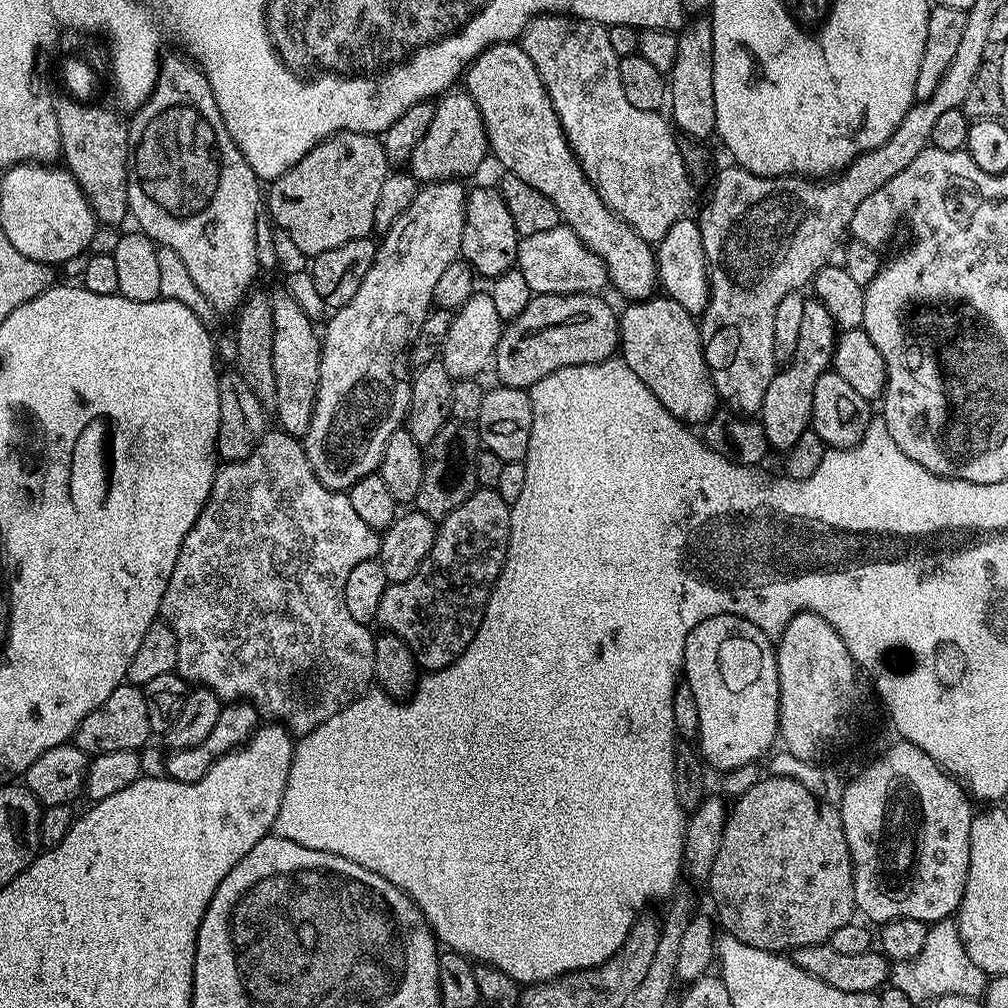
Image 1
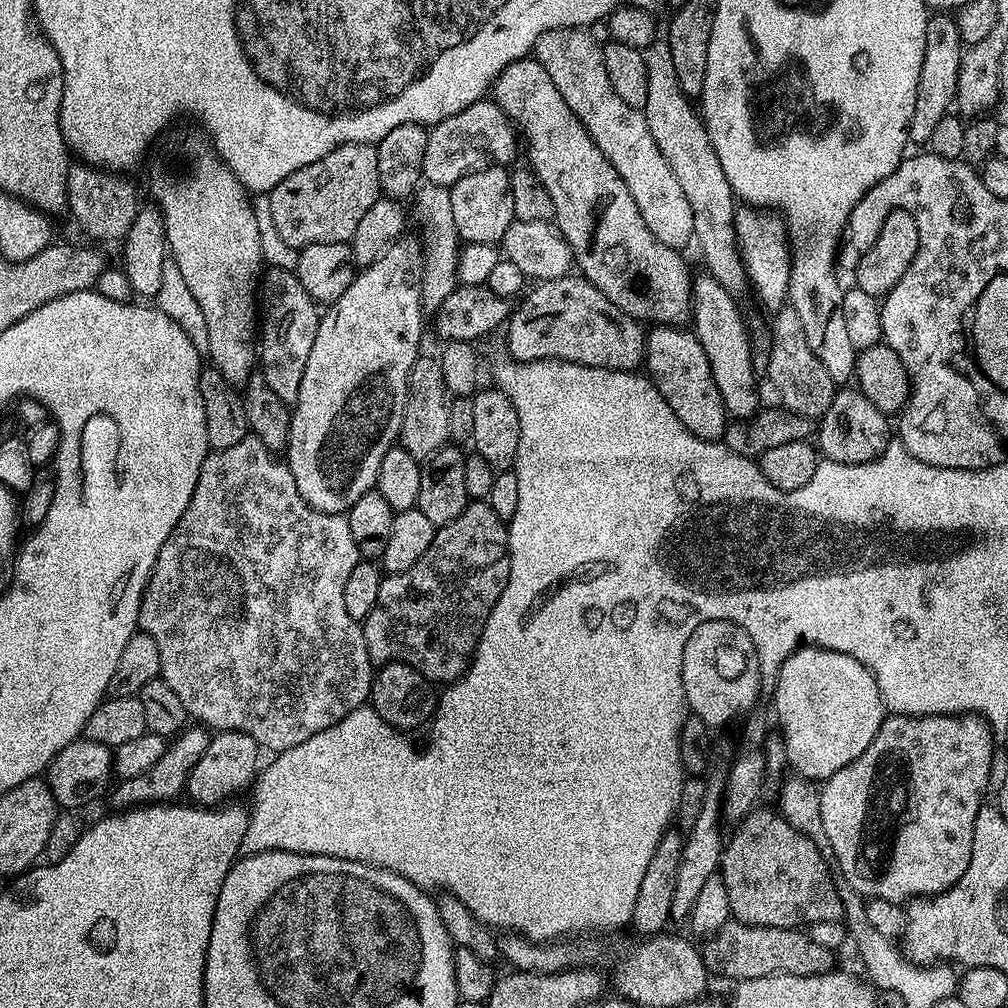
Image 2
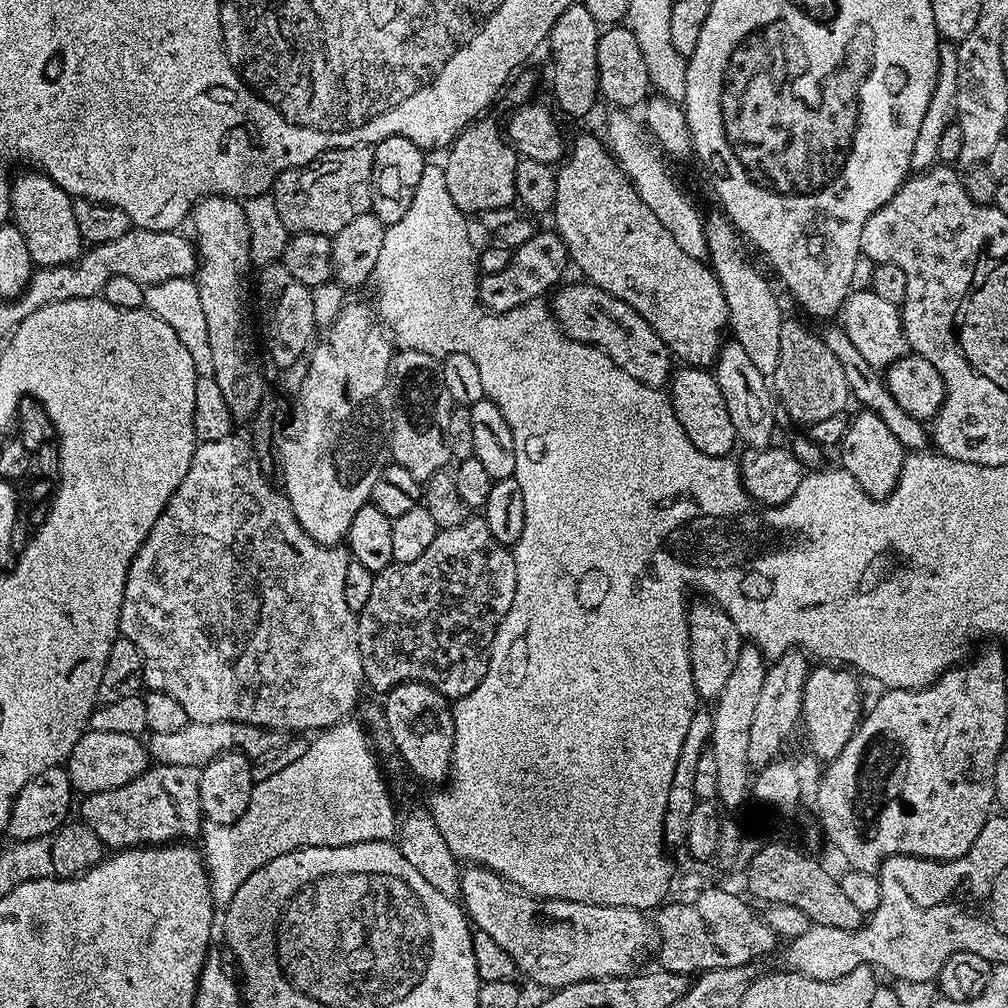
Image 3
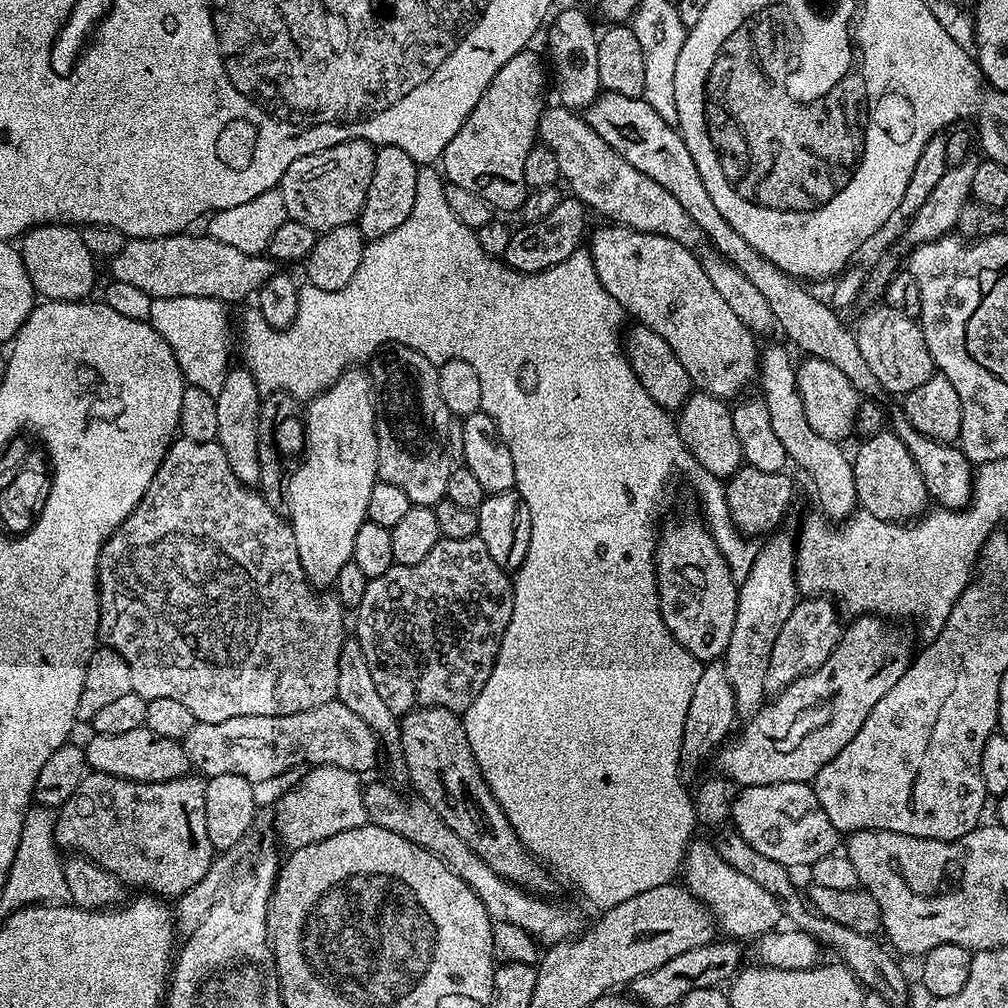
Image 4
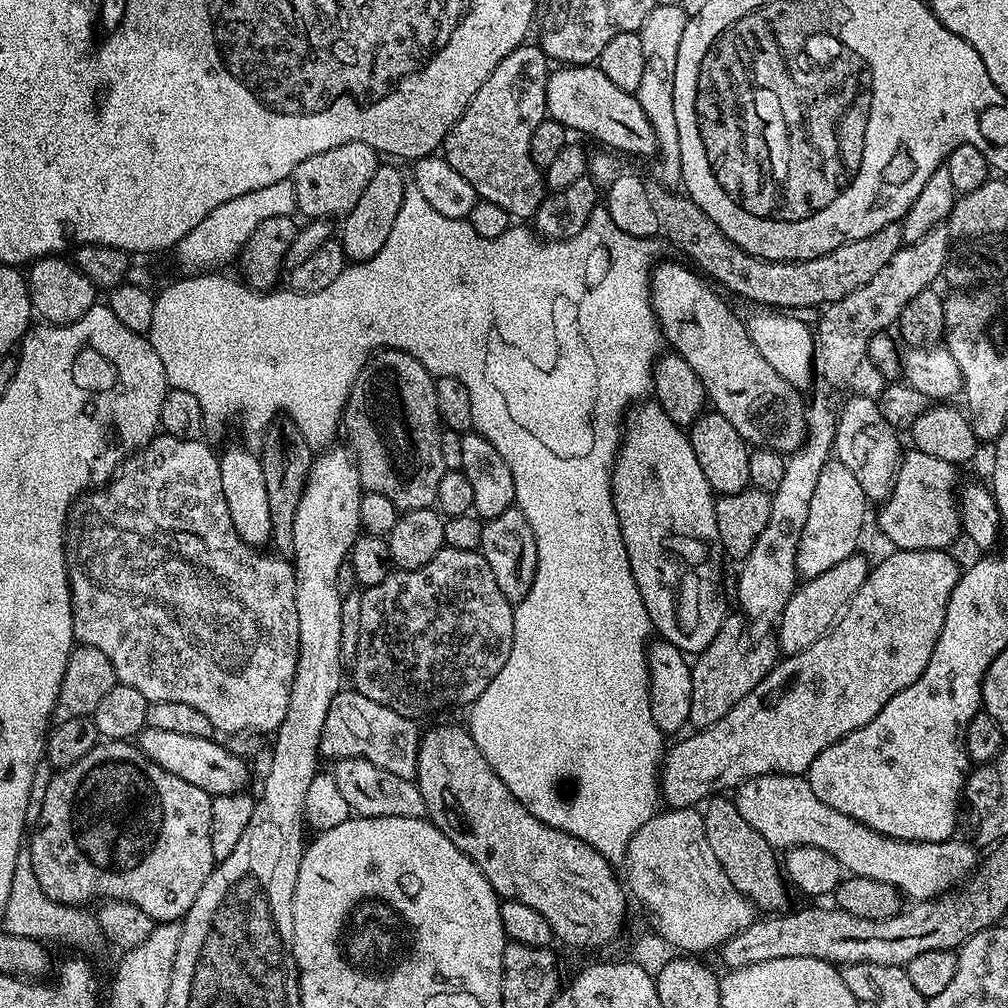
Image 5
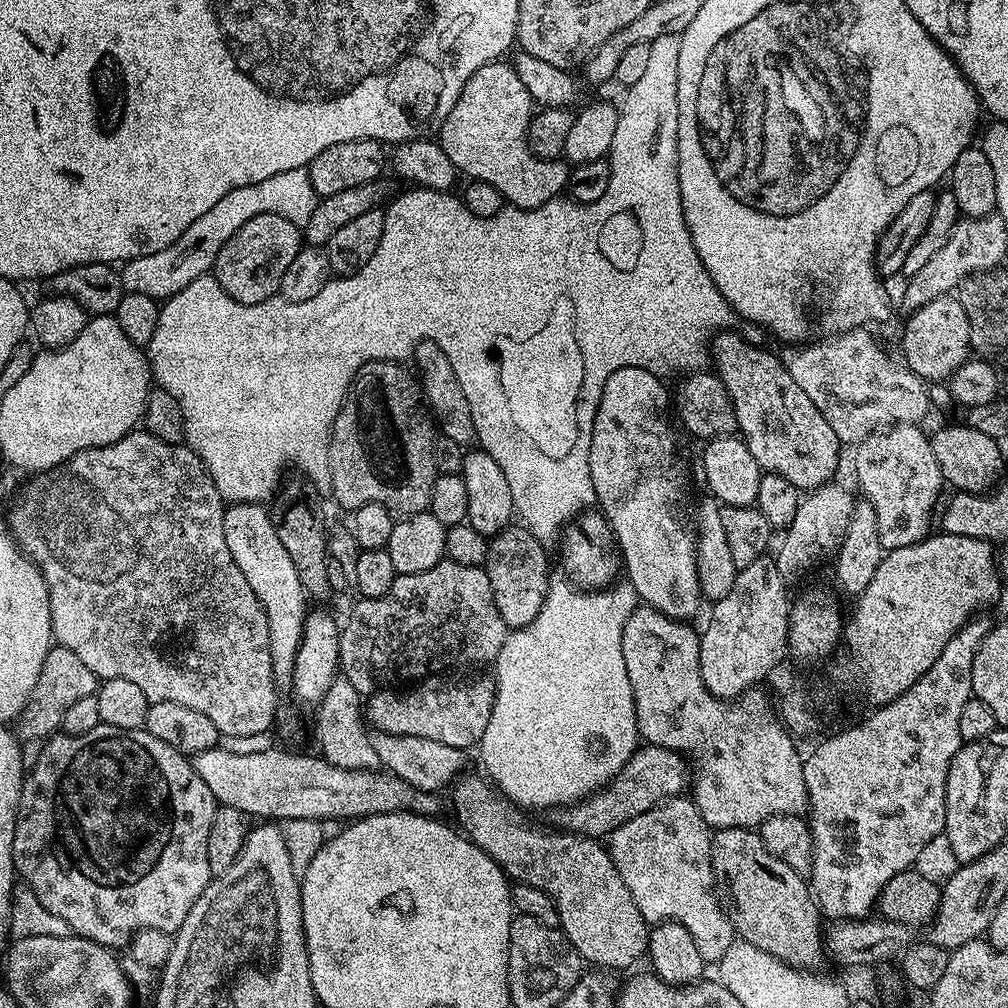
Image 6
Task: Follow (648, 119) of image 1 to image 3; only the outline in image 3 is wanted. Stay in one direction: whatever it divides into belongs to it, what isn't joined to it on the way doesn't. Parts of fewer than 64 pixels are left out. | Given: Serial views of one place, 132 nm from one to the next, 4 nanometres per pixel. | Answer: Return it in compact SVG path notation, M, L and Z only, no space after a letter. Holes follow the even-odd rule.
M624 110L609 111L608 136L606 135L606 147L611 152L620 169L628 175L628 181L634 186L638 198L650 206L654 218L670 230L674 242L678 242L684 253L690 254L690 258L704 260L708 254L708 243L704 233L704 216L694 205L688 201L688 196L676 185L674 177L668 173L664 166L661 153L654 147L649 133L642 127L639 119L631 120L629 113Z

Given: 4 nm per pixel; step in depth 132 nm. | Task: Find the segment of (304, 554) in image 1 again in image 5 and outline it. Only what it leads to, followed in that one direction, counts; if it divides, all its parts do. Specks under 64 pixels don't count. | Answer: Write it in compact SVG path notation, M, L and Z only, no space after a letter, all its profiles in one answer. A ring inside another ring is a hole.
M157 434L145 448L137 450L120 465L103 490L89 490L73 504L68 514L64 553L68 559L68 581L72 591L74 634L80 644L102 650L114 666L117 681L134 686L134 690L149 702L186 702L186 706L194 706L194 710L206 714L217 733L272 734L280 727L282 718L286 718L286 706L290 706L290 692L298 666L296 569L283 555L267 556L264 550L257 550L240 537L230 522L226 494L222 494L220 457L204 443L203 439L183 440Z

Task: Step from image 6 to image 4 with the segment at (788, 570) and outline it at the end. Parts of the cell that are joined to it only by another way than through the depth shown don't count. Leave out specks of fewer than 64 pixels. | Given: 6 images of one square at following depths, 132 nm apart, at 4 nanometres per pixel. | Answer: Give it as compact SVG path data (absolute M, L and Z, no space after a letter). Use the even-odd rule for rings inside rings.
M781 344L770 345L758 356L758 385L760 384L761 392L759 395L766 410L770 410L770 426L774 426L774 435L778 437L778 442L786 446L789 461L793 465L800 464L801 470L812 479L812 484L816 487L816 500L820 503L819 511L833 521L847 521L849 515L858 508L854 490L854 470L849 453L844 453L840 449L843 447L837 441L822 438L822 434L814 434L810 422L806 422L806 410L802 406L800 391L796 386L794 360L792 364L791 358L788 357L789 349Z

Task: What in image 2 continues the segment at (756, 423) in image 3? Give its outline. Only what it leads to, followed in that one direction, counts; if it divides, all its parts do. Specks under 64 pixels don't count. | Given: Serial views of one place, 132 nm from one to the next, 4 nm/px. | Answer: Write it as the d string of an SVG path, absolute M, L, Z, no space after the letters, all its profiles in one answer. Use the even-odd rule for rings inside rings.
M701 274L691 281L692 315L691 327L694 329L702 350L710 362L714 382L722 394L724 409L729 417L745 421L754 417L762 408L760 396L756 393L756 376L752 373L752 344L748 341L748 328L744 316L736 305L737 297L726 290L713 276Z

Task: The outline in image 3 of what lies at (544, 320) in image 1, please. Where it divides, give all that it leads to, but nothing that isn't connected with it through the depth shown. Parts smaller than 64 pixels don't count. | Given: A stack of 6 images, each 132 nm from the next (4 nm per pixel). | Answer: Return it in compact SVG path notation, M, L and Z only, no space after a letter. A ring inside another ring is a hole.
M565 283L555 289L550 307L560 329L571 340L601 348L612 359L614 366L626 370L630 378L651 388L663 389L674 371L674 357L668 351L666 342L654 334L650 322L646 322L646 318L639 316L629 304L614 298L609 292L603 292L597 284L583 283Z

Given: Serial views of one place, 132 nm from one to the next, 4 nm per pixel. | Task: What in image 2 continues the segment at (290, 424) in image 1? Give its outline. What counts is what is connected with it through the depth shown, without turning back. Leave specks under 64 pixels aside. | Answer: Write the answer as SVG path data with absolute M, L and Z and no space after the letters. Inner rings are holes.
M268 268L267 271L261 275L258 281L258 312L262 317L262 327L258 332L258 368L259 371L263 373L266 383L269 384L269 388L274 390L282 402L289 406L295 405L296 399L298 398L298 390L302 386L302 374L306 374L306 358L310 354L310 346L314 346L314 334L318 334L321 313L319 311L316 312L316 308L318 309L317 301L312 300L310 294L306 294L302 282L298 282L295 271L286 268Z

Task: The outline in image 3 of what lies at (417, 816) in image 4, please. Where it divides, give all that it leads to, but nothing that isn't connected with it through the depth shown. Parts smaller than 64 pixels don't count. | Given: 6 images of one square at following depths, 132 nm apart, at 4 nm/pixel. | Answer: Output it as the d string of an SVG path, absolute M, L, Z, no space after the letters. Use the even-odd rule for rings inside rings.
M468 866L461 871L459 899L469 921L479 931L490 934L490 938L494 938L494 942L498 942L498 946L502 946L502 950L506 950L506 954L514 958L521 973L525 972L534 983L550 988L549 990L568 987L584 980L629 977L641 967L639 964L656 942L653 923L639 908L529 896L504 879L500 873L479 866Z

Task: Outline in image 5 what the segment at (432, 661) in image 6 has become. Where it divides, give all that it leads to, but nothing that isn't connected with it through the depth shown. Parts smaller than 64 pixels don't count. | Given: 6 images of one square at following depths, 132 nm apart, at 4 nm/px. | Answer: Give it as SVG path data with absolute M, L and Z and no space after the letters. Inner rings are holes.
M442 547L426 566L417 568L402 568L393 570L378 586L370 586L360 592L361 608L361 638L358 642L357 652L354 657L356 663L355 691L366 694L366 698L374 698L374 702L382 702L394 714L402 714L406 718L420 722L423 716L432 716L435 712L444 712L447 708L456 708L459 704L471 706L476 699L498 678L498 670L506 666L506 658L510 658L510 646L514 646L514 604L513 601L498 590L498 581L490 570L490 562L479 550L454 550L450 547Z

